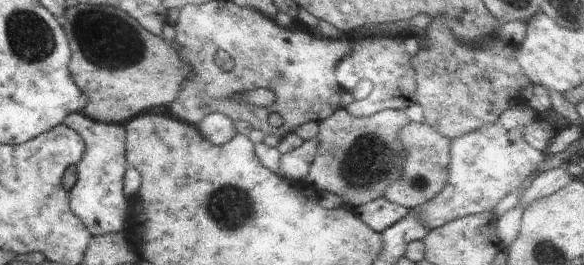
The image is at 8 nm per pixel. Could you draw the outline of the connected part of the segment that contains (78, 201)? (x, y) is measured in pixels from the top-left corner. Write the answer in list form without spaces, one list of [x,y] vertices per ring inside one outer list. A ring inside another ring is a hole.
[[[72,113],[64,119],[64,125],[77,131],[85,143],[82,159],[76,164],[77,180],[69,191],[69,206],[84,222],[92,236],[124,232],[130,202],[123,190],[123,179],[127,170],[125,157],[126,132],[124,125],[117,123],[94,123],[94,119]]]

